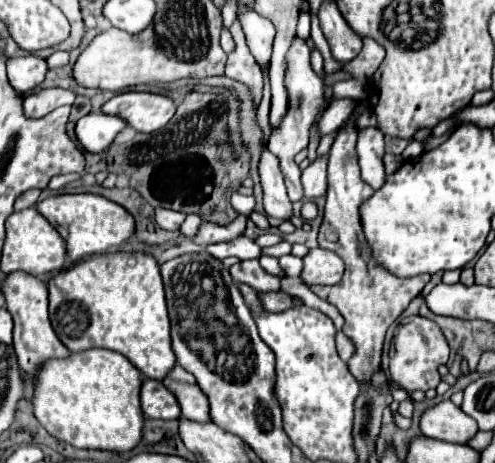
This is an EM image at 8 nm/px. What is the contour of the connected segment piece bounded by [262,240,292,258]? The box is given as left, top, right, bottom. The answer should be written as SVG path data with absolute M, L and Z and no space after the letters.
M281 241L280 243L271 246L262 248L262 255L276 256L279 258L285 254L291 253L292 246L287 241Z

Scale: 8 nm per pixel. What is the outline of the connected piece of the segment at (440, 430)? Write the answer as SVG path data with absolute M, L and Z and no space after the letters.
M444 400L424 410L420 418L420 432L428 438L466 444L466 440L478 432L478 426L474 424L474 418L466 416L450 400Z

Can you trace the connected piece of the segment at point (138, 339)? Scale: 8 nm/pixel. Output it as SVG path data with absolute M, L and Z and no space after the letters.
M104 252L88 256L74 264L74 268L64 268L48 282L50 300L50 322L60 338L60 342L70 352L82 352L88 348L106 348L126 356L146 378L162 380L172 366L176 356L170 346L170 320L166 312L166 298L160 278L158 262L152 254L144 252Z

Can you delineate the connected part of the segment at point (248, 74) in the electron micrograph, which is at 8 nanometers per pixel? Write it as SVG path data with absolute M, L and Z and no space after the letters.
M236 20L230 28L234 42L236 42L236 50L228 56L228 64L226 64L226 76L244 84L254 100L254 106L260 104L262 98L262 72L254 60L254 56L250 54L250 50L246 48L246 40L240 28L240 22Z

